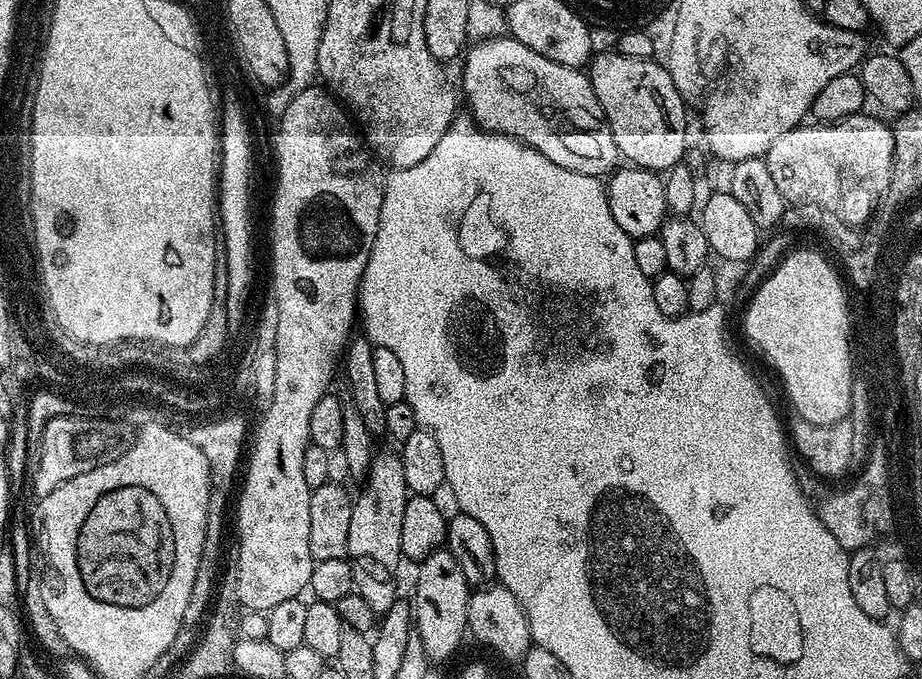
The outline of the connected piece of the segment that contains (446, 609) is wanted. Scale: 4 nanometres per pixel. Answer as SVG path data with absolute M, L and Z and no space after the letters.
M447 550L432 552L419 561L416 572L416 600L414 599L414 632L422 638L429 661L448 660L460 648L468 632L468 598L470 585L458 558Z

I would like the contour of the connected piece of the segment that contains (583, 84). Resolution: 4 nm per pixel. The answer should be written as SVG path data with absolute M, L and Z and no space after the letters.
M507 34L473 43L463 57L463 64L467 111L485 132L515 136L538 150L538 154L550 158L554 166L562 166L578 174L604 178L616 171L622 157L614 142L614 134L610 134L610 126L598 102L598 94L594 94L587 71L550 62L550 58L542 58L542 54L530 50L530 46L522 46L522 42L513 40Z

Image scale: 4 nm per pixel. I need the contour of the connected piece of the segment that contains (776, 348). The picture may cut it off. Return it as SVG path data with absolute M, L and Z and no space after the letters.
M788 253L775 270L763 282L759 288L751 293L752 301L744 312L744 332L764 351L764 356L776 367L784 388L788 391L788 400L793 404L795 415L800 416L806 422L815 424L833 424L845 419L852 410L852 397L848 395L848 364L853 359L853 347L842 344L842 301L840 301L840 290L832 288L832 276L824 276L824 264L813 258L812 254Z

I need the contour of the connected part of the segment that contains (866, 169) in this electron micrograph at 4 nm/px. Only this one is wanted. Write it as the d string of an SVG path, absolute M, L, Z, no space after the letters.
M864 115L835 122L805 123L774 138L766 159L784 200L796 202L810 198L831 208L841 220L859 223L865 213L864 204L870 200L866 191L883 178L882 166L886 164L888 149L892 148L888 132L881 128L884 120Z

